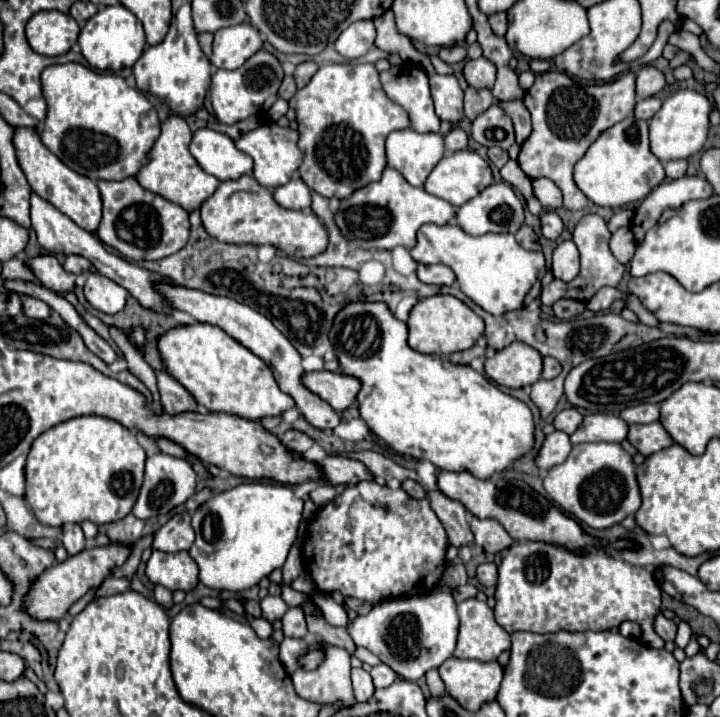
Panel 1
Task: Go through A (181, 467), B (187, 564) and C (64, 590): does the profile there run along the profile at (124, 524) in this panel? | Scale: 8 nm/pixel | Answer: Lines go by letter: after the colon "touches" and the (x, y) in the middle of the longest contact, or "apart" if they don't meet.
A: touches (139, 517)
B: apart
C: touches (120, 542)

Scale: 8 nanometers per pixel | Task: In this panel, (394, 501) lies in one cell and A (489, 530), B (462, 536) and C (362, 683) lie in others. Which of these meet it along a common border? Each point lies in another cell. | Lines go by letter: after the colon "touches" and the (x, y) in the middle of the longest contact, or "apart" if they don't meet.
A: apart
B: touches (438, 518)
C: apart

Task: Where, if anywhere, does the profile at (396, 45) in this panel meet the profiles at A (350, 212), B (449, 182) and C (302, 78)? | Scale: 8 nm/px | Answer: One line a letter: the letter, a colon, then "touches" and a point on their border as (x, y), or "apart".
A: apart
B: apart
C: apart

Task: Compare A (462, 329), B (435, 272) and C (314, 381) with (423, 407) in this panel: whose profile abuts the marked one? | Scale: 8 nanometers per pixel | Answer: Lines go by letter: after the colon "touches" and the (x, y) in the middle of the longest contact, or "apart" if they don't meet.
A: touches (419, 351)
B: apart
C: touches (356, 379)

